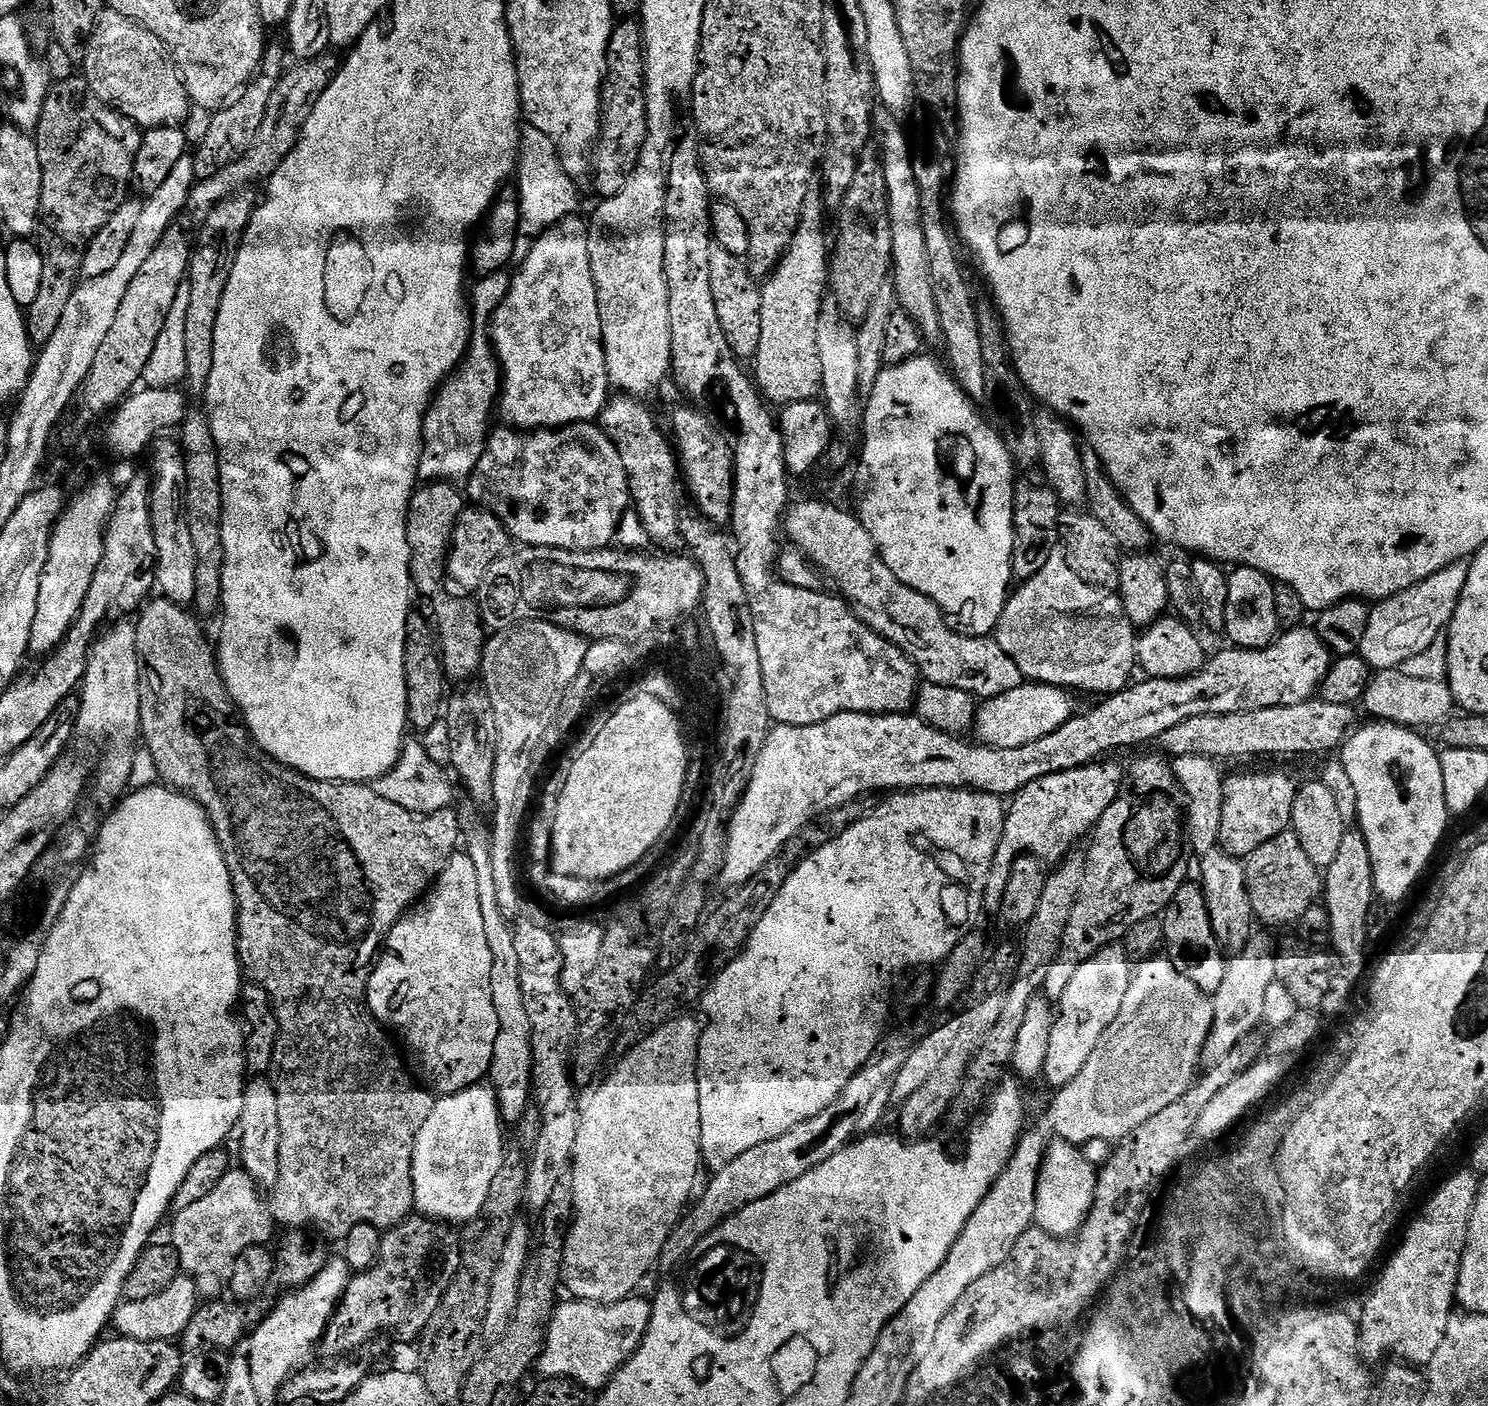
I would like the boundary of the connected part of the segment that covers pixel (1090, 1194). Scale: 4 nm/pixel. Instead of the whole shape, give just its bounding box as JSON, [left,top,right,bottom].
[1035,1139,1098,1238]

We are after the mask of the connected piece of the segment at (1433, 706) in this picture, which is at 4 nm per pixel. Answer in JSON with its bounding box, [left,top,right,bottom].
[1362,668,1454,730]

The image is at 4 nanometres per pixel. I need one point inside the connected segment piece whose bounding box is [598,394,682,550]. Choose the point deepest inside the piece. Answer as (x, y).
(654, 475)

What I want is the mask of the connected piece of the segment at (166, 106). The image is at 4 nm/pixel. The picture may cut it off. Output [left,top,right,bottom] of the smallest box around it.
[82,10,190,129]

